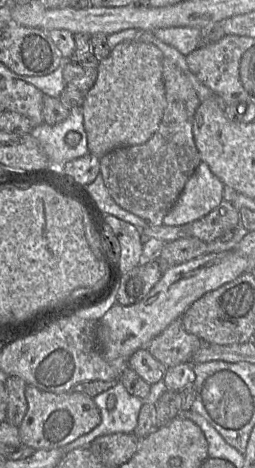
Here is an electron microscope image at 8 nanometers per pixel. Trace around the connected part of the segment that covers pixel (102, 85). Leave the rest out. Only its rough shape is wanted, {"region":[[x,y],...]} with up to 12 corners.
{"region":[[119,43],[82,104],[89,153],[154,135],[166,107],[157,46]]}

